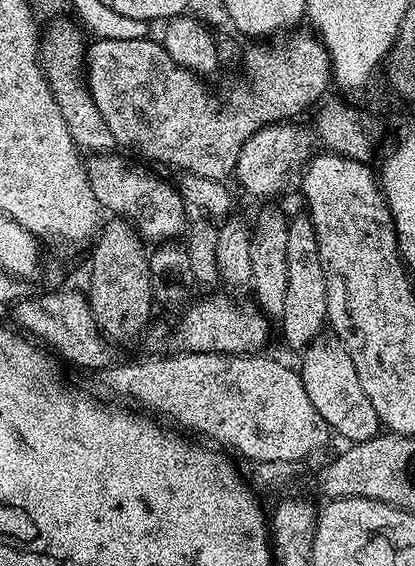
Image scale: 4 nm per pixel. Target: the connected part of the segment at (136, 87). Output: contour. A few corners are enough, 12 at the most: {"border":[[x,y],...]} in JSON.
{"border":[[297,29],[244,53],[229,108],[156,38],[94,38],[89,92],[118,148],[228,180],[268,123],[333,83]]}

